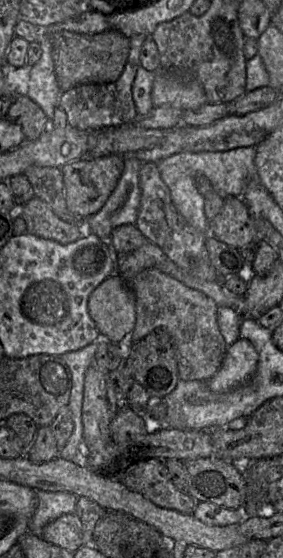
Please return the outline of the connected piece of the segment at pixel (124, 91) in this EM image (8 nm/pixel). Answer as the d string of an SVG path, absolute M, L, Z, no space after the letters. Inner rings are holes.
M147 36L130 37L130 51L120 77L110 83L86 83L62 93L59 105L67 115L69 125L79 130L99 130L133 123L139 116L132 95L132 85L140 65L140 52Z

